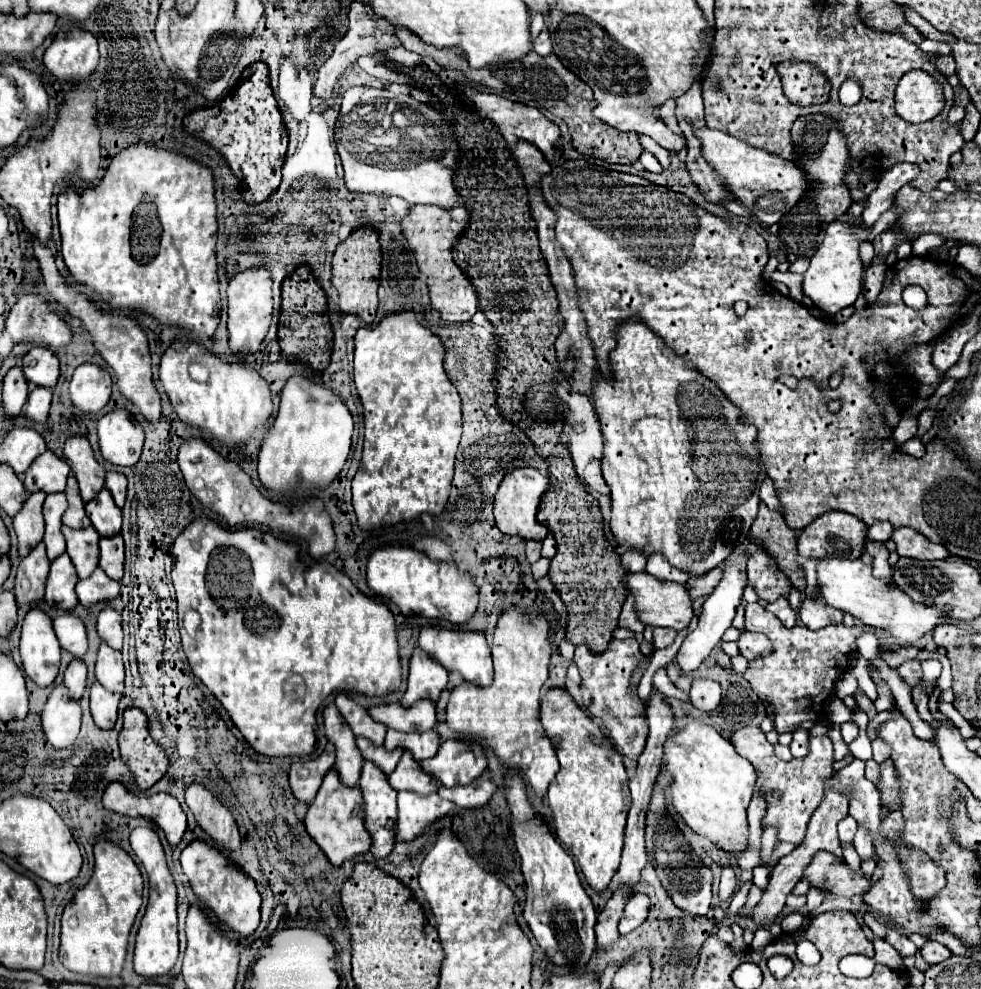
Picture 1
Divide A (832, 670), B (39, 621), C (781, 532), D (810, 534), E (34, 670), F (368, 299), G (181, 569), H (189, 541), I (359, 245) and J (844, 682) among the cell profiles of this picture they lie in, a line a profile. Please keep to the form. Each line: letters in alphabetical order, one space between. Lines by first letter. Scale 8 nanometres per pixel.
A
B E
C
D
F I
G H
J

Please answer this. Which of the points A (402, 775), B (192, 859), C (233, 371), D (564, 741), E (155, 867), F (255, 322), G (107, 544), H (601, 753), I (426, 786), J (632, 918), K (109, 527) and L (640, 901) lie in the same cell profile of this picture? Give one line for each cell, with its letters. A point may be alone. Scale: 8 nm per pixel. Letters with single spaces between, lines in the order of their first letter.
A I
B
C
D H
E
F
G
J L
K

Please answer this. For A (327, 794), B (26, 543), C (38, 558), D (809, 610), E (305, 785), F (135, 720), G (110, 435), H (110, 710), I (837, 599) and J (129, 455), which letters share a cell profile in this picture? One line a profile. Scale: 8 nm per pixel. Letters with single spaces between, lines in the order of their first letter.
A
B
C
D
E
F
G J
H
I

